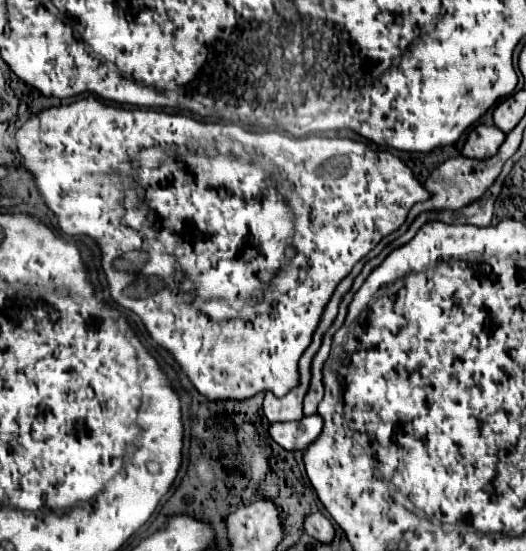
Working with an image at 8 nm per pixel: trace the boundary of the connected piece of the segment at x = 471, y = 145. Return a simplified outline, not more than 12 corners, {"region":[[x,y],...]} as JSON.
{"region":[[475,125],[463,155],[493,157],[505,133],[497,127]]}

